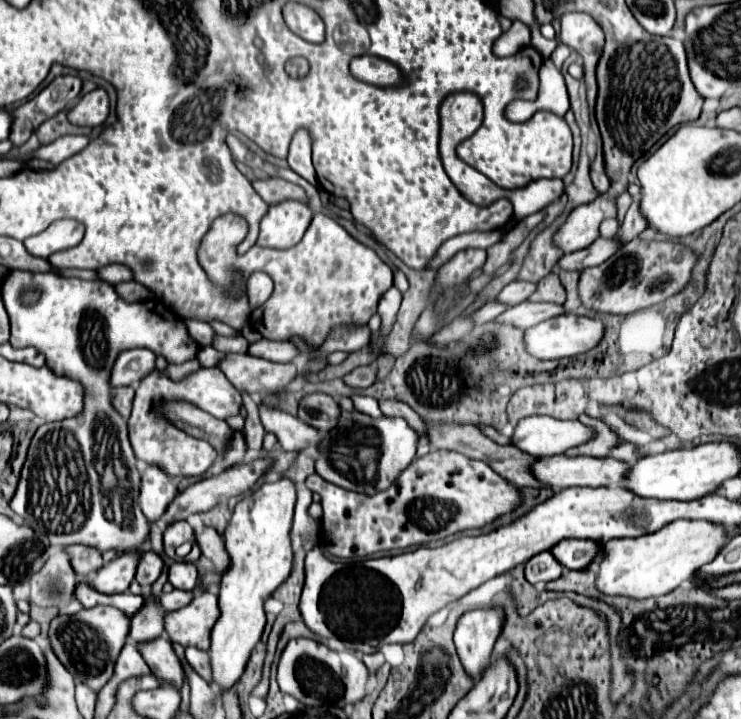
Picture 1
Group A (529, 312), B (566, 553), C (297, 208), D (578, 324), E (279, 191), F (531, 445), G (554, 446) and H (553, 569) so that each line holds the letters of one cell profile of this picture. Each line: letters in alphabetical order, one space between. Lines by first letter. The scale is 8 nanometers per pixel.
A
B
C
D
E
F G
H

